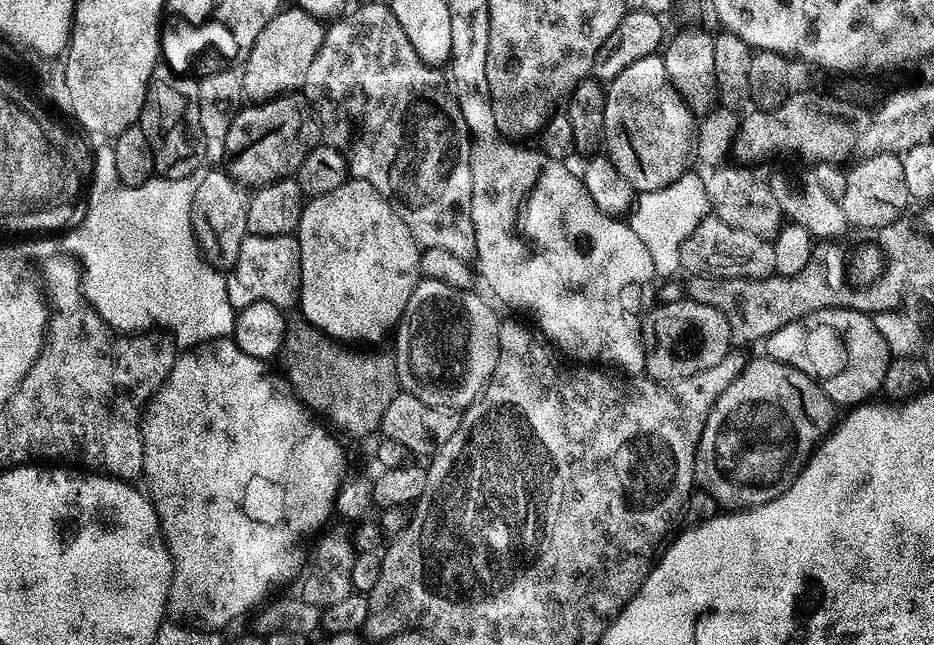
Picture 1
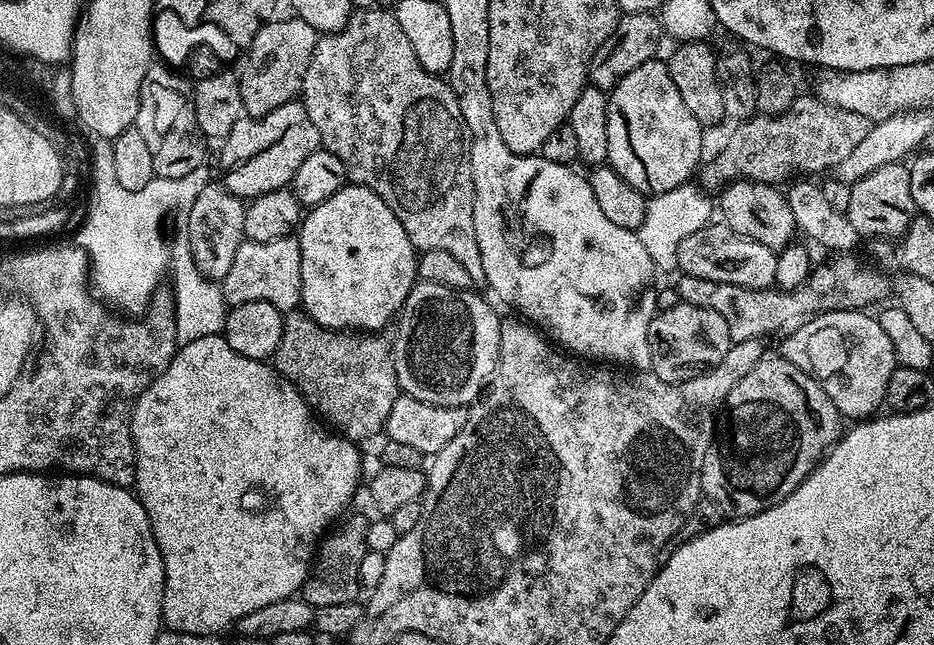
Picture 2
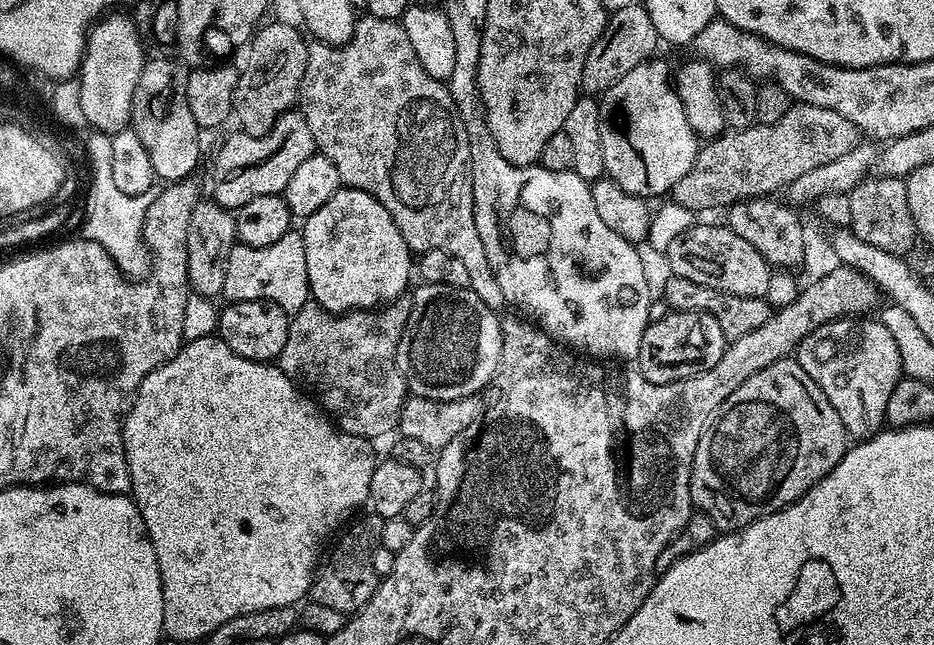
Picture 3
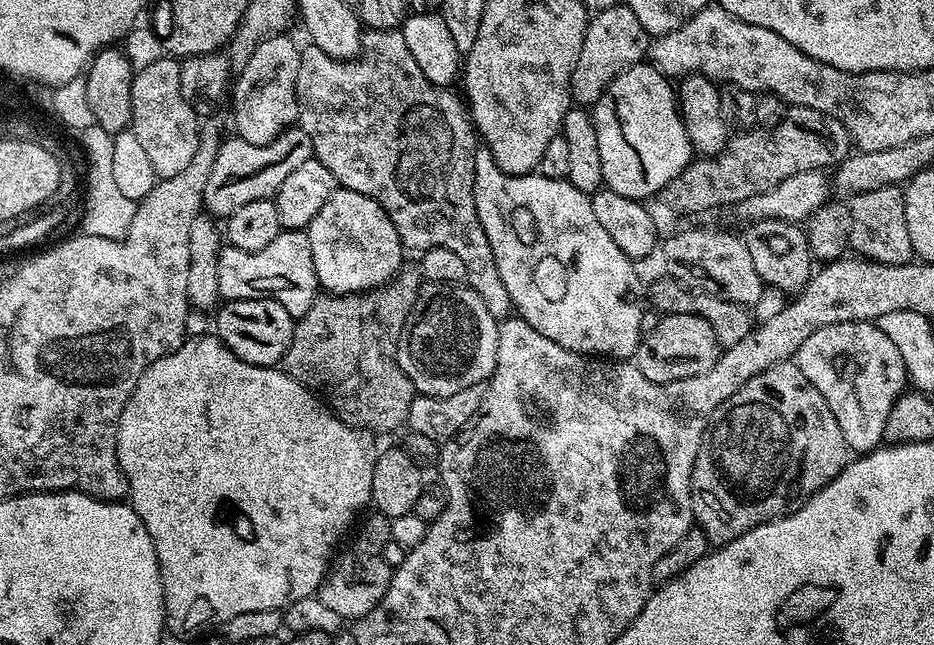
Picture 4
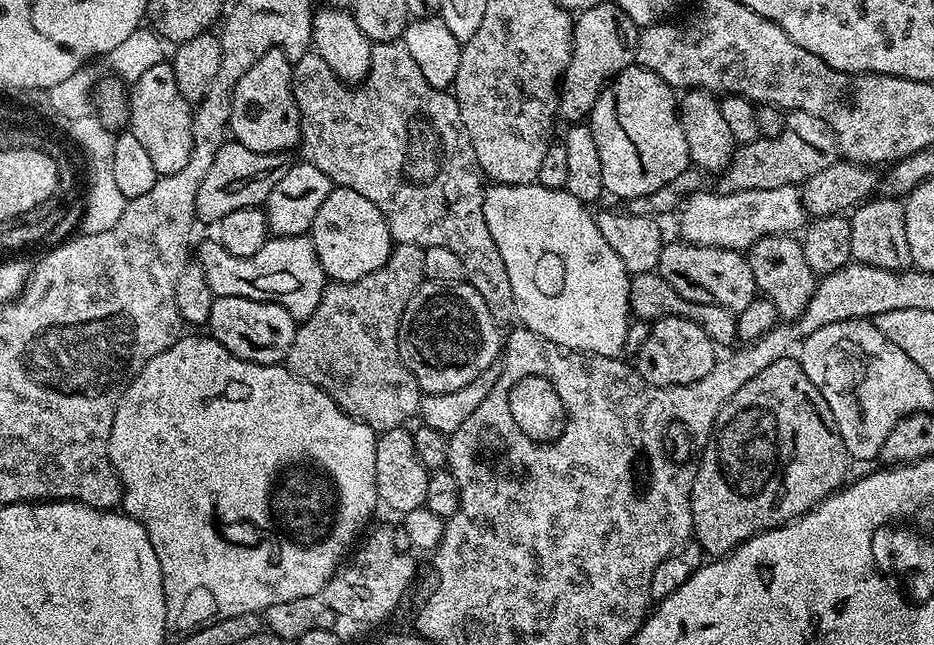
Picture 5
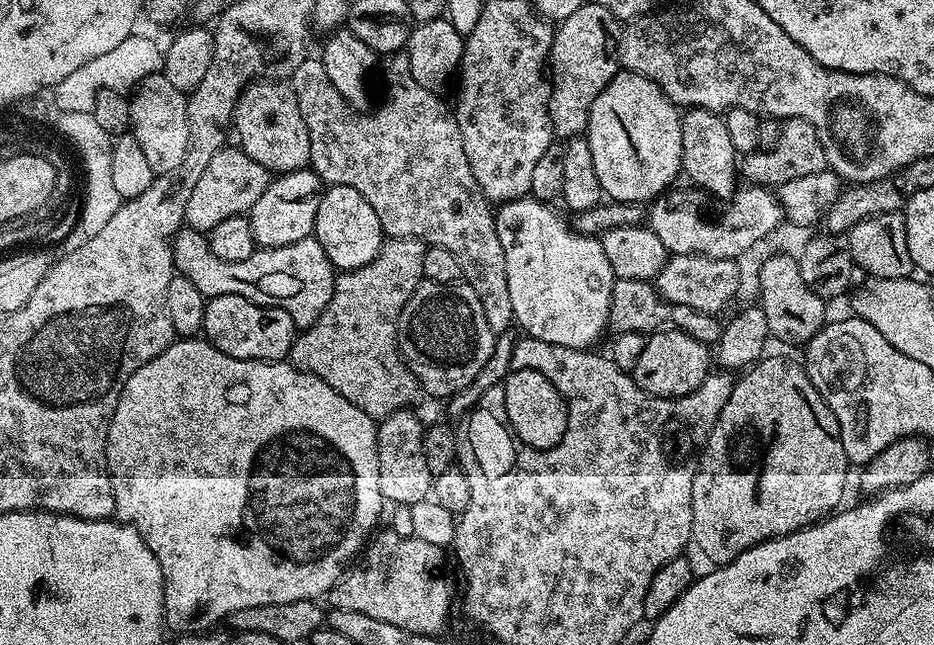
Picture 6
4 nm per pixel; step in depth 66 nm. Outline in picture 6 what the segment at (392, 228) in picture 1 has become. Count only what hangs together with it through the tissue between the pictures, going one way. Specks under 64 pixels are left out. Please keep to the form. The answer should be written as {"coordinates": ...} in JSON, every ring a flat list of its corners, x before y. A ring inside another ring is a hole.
{"coordinates":[[337,184,323,189,318,202,314,235,322,250,326,250,326,258,332,263,333,269,340,272,366,266,366,262,376,257,386,239,378,222,378,214,374,214,374,206,370,206,370,202,366,202,358,190]]}

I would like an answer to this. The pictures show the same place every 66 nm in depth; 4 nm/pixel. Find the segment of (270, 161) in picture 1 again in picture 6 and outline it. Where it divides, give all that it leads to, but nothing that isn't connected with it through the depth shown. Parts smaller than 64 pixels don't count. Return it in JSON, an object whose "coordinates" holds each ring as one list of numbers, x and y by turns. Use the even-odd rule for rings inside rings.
{"coordinates":[[225,146,210,158,210,162,203,172,202,178,194,182,194,190,190,193,190,200,186,202,184,224,196,232,207,233,218,222,225,218,234,218,251,213,254,202,262,198,270,183,270,173,266,166,254,162,238,146]]}

